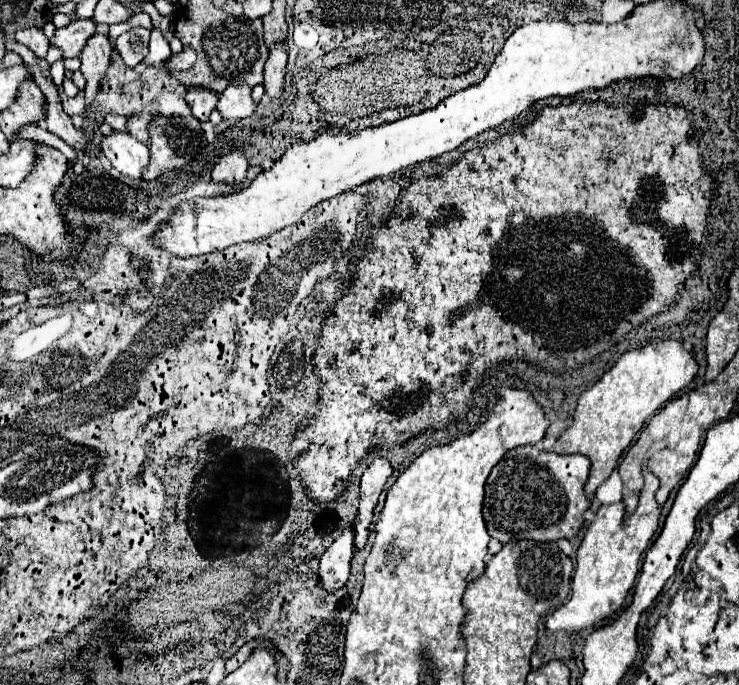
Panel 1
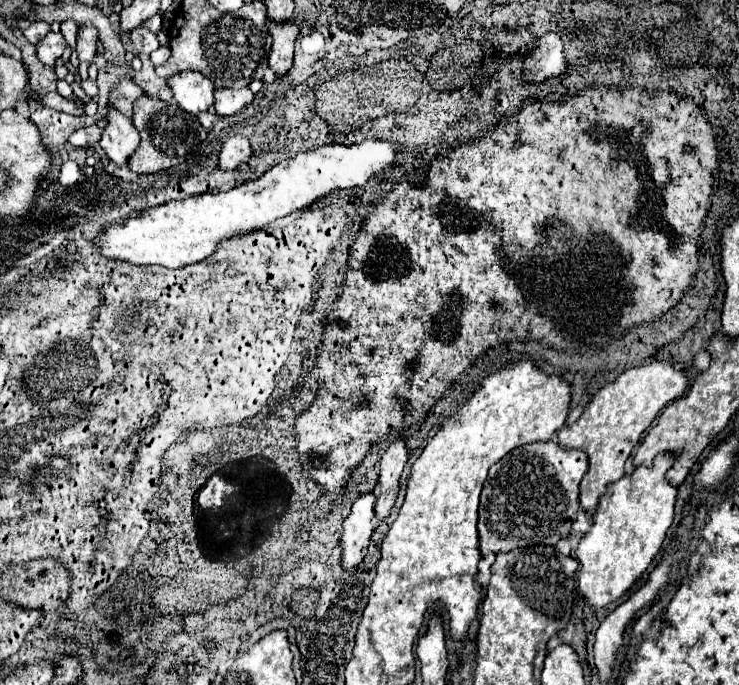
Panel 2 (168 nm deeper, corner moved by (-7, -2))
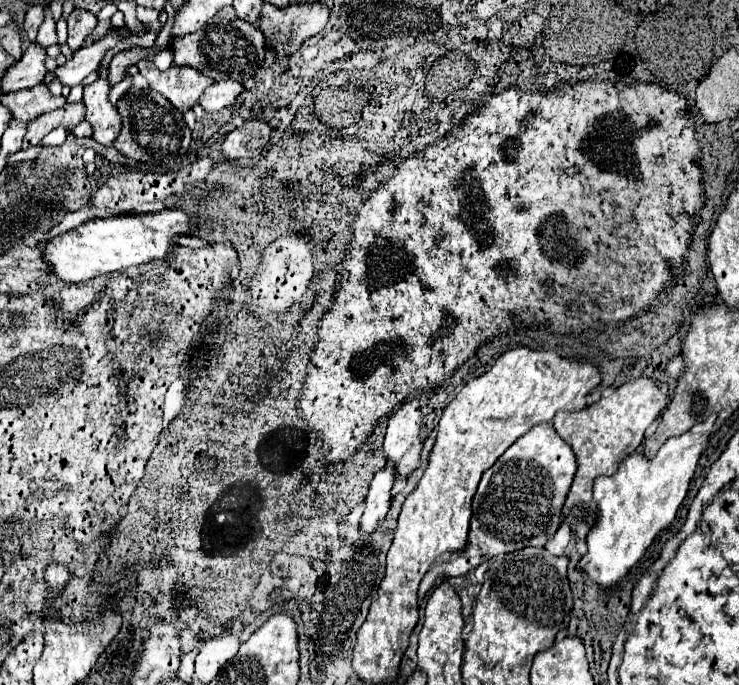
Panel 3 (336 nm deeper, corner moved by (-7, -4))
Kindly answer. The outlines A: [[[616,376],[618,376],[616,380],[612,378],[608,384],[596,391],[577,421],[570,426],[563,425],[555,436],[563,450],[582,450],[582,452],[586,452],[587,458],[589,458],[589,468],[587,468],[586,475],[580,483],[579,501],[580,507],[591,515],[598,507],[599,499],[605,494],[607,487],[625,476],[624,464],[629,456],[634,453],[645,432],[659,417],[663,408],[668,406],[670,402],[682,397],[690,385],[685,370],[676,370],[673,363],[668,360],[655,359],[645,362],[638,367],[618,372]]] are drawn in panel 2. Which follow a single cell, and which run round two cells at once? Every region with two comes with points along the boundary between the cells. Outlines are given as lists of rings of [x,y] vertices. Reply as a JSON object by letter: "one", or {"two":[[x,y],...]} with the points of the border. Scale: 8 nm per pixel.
{"A":"one"}

